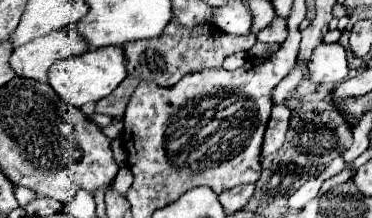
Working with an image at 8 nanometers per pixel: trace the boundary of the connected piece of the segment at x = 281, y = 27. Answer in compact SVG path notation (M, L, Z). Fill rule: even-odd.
M274 17L274 21L264 31L260 31L258 41L262 41L262 43L284 43L286 37L288 37L286 19L284 17Z

